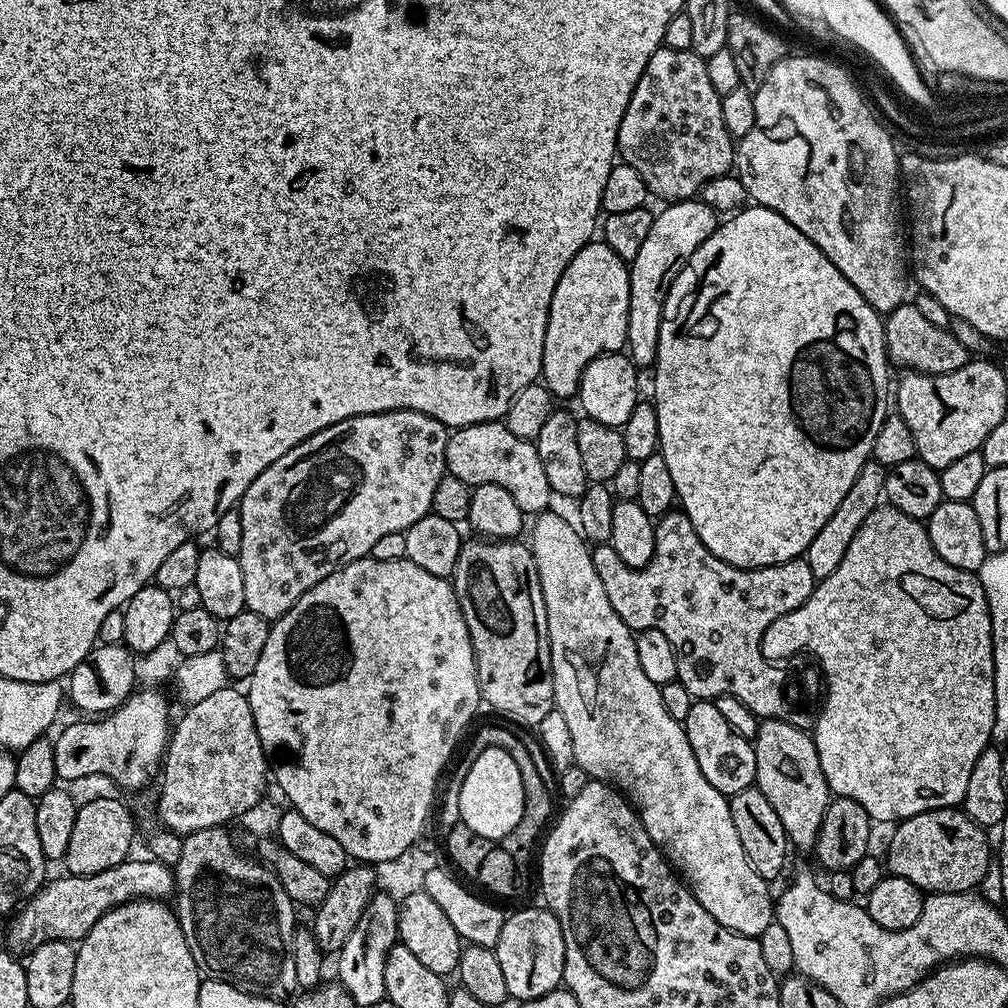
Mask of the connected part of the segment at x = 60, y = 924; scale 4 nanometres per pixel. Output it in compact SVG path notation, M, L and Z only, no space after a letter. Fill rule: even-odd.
M129 858L102 874L69 876L61 874L57 880L49 879L44 887L31 897L7 921L7 951L13 954L29 954L46 942L65 940L79 942L84 935L112 908L130 902L134 898L164 900L174 892L174 872L169 865L155 858L135 860Z

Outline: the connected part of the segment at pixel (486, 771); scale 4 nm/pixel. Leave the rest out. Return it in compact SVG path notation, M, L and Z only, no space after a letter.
M484 746L472 760L464 781L460 784L460 797L456 804L460 807L459 823L466 825L474 834L487 840L498 840L510 834L518 826L524 813L524 787L520 764L506 754L506 750Z

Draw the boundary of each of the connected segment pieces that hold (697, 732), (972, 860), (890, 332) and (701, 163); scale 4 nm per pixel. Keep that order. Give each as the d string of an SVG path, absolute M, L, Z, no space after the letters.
M696 700L690 706L690 714L682 721L684 733L698 758L698 770L706 774L706 782L726 797L732 797L742 790L753 787L756 778L756 749L750 740L732 728L722 718L718 706L711 700Z
M959 807L935 808L926 810L922 814L914 814L910 818L899 821L895 825L892 837L888 840L888 860L886 856L886 868L893 876L901 876L914 886L918 886L925 893L934 892L971 892L979 889L983 882L983 876L987 872L987 866L994 857L994 848L988 845L989 833L979 824L966 815Z
M912 302L899 304L894 311L887 313L884 320L884 345L888 351L888 359L900 370L922 372L925 376L941 376L950 374L970 359L968 348L947 328L939 329L933 325Z
M662 46L650 58L650 62L646 62L646 70L642 70L642 78L638 78L634 94L626 106L626 114L622 114L616 146L619 159L642 174L642 182L646 182L653 197L661 196L664 202L691 200L703 184L733 171L736 149L732 135L722 122L720 98L718 90L714 90L706 75L705 57L697 52Z

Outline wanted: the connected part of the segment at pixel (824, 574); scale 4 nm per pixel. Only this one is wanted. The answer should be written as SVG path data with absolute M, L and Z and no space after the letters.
M871 458L868 459L862 466L862 470L858 470L858 478L854 478L850 490L846 490L842 502L838 502L838 510L834 510L834 514L826 518L826 526L822 526L818 534L814 534L814 542L810 542L802 559L810 566L810 574L814 574L817 582L830 578L830 574L838 570L842 557L846 555L846 549L854 539L854 534L858 534L858 526L862 526L862 522L870 518L875 508L881 507L885 471L884 465Z

